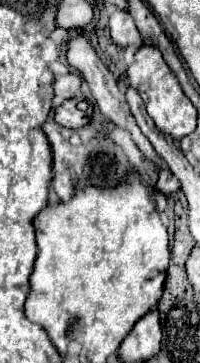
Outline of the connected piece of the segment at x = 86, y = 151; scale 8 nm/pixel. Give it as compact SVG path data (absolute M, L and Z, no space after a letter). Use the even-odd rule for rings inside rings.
M46 122L44 132L52 144L54 150L54 180L52 180L52 190L60 196L62 202L72 200L72 194L76 192L76 186L86 188L86 186L104 186L104 188L114 188L118 184L124 184L130 174L136 172L134 164L128 160L124 154L122 146L116 144L110 136L96 132L90 126L82 126L78 130L62 128L56 122Z

